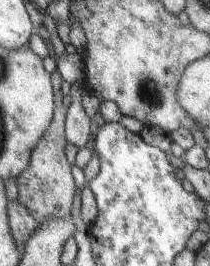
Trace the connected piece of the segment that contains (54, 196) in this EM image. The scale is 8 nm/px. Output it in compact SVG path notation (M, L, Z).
M56 69L51 74L51 80L53 80L53 88L55 88L55 116L53 116L50 126L33 148L29 167L24 172L21 172L21 175L17 178L19 187L18 204L23 205L39 223L43 223L49 217L70 220L72 216L71 208L73 200L75 200L76 186L71 172L72 165L67 161L65 155L65 148L68 143L66 140L66 115L68 109L63 104L61 85L64 80L59 70Z

